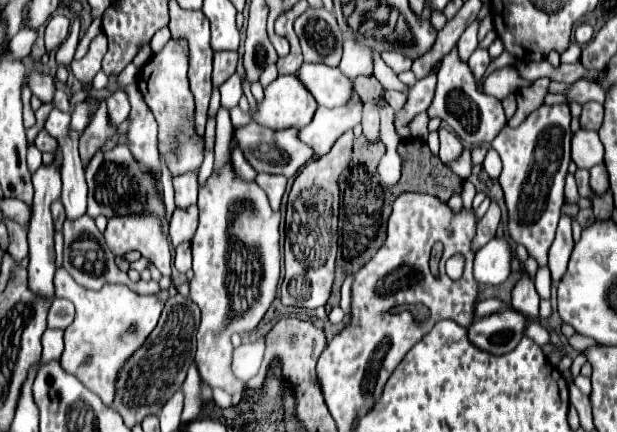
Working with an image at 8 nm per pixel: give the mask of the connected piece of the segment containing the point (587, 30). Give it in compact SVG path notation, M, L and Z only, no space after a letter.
M582 24L582 26L576 28L576 42L584 46L592 40L592 34L594 34L594 28L590 24Z

